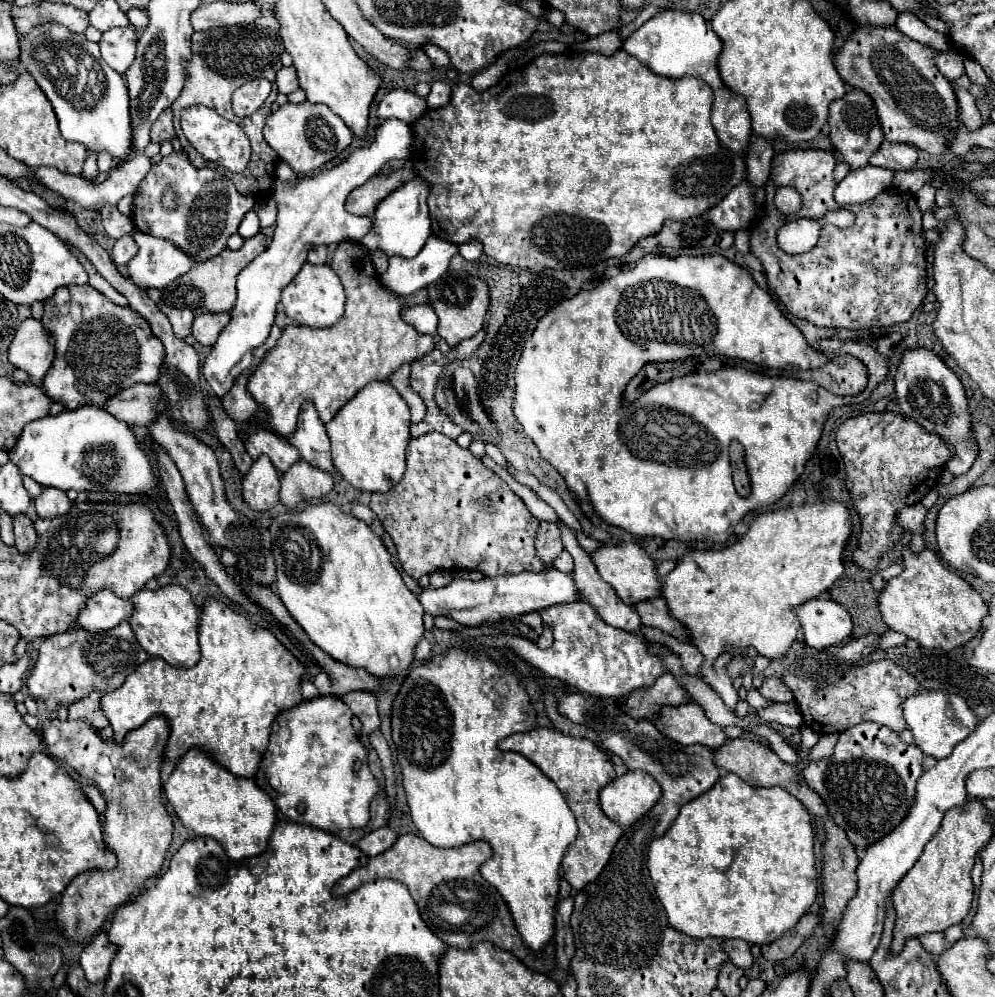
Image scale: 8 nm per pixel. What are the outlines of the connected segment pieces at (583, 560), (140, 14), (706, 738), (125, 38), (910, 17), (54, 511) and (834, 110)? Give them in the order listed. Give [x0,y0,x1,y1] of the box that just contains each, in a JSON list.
[[559,520,641,632],[127,8,149,30],[653,702,727,748],[99,26,137,74],[895,12,951,52],[35,488,71,518],[829,90,883,172]]

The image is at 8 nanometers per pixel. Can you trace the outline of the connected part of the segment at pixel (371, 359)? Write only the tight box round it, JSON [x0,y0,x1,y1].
[247,242,435,438]

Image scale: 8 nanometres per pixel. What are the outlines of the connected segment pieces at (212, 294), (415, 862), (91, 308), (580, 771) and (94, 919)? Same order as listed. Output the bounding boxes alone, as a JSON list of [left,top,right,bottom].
[[147,232,267,338],[333,834,555,974],[41,284,165,410],[499,726,623,890],[43,718,173,942]]

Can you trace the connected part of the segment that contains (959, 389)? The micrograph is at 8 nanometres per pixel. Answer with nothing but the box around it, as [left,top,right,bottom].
[895,348,977,476]

